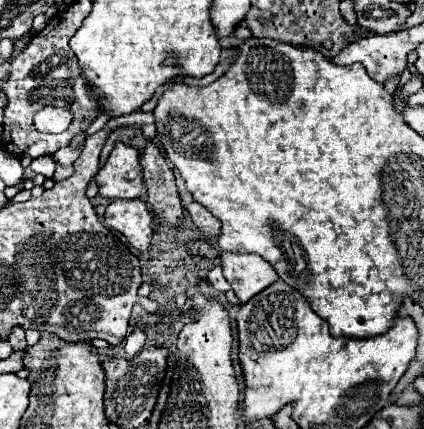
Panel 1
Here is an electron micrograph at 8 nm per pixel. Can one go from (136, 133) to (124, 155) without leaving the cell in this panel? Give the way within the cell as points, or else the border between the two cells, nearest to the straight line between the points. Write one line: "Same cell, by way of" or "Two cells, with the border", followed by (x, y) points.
Two cells, with the border (99, 167), (106, 163), (117, 141), (122, 141), (124, 144), (139, 151)

